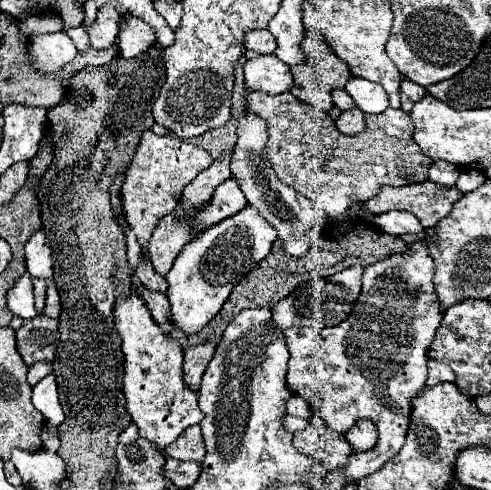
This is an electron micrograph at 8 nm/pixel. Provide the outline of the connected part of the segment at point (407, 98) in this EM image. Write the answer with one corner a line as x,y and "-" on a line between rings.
404,79
402,87
400,87
400,95
402,95
402,109
406,113
410,113
412,107
414,107
414,103
420,101
424,95
428,95
428,91
422,85
416,85
416,83

